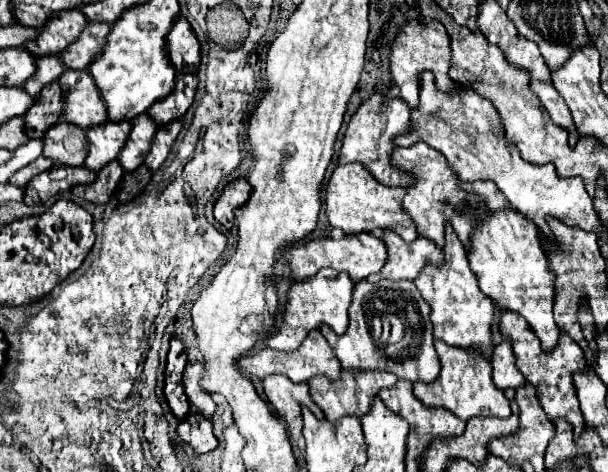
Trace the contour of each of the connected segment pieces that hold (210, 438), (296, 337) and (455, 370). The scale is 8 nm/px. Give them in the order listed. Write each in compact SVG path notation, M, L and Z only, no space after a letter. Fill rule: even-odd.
M187 414L183 422L177 426L177 434L181 440L193 446L195 452L211 452L217 446L217 438L213 434L213 424L209 418L195 414Z
M323 268L323 272L319 272L319 276L315 276L315 280L311 280L311 282L293 284L293 288L289 290L285 318L283 318L279 330L267 340L267 346L273 350L291 352L291 350L299 348L301 342L305 340L305 336L311 330L317 330L321 324L327 324L329 328L333 328L333 332L339 336L345 334L345 330L349 326L349 306L353 300L353 288L355 288L355 284L347 276L347 272L335 272L331 268Z
M435 342L439 360L441 360L441 374L439 380L431 384L413 384L413 392L417 400L421 400L425 406L443 406L451 414L455 414L461 420L469 420L473 416L495 416L495 418L509 418L511 408L509 400L501 390L495 388L491 378L491 364L475 350L463 350L463 348L451 348L443 342Z

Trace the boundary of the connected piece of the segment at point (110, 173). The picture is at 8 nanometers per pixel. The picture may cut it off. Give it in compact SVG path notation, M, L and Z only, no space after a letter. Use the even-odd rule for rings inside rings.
M117 160L107 164L103 170L97 172L97 180L85 186L83 198L89 200L89 202L95 202L95 204L109 202L109 198L113 196L121 176L123 176L123 168L121 168L121 164Z

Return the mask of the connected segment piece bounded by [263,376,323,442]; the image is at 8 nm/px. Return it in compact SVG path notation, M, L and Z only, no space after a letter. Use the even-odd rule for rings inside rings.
M267 376L263 380L263 388L269 404L285 422L291 440L299 440L303 406L307 406L315 416L323 418L323 410L319 410L319 406L313 402L307 384L291 384L291 380L285 380L285 376Z

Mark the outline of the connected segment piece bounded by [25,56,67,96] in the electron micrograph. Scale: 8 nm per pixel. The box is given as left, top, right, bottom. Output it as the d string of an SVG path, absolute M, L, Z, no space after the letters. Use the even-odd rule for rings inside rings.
M41 56L37 58L37 72L31 76L25 84L25 92L31 96L37 96L47 84L59 80L59 76L67 70L63 60L59 56Z

